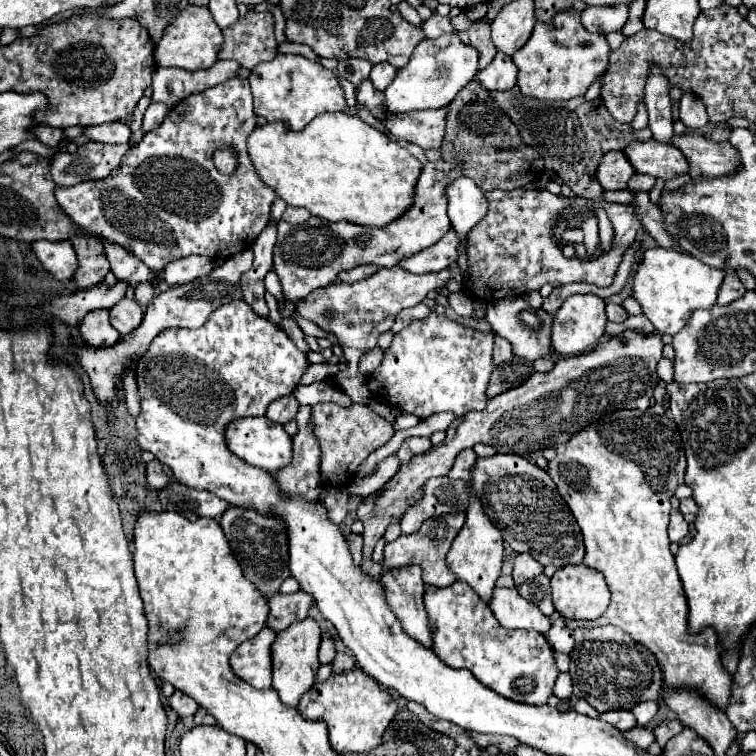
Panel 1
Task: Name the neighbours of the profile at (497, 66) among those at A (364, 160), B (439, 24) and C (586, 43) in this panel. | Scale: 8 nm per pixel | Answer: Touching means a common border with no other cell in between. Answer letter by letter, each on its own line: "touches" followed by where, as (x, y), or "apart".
A: apart
B: apart
C: touches (516, 67)

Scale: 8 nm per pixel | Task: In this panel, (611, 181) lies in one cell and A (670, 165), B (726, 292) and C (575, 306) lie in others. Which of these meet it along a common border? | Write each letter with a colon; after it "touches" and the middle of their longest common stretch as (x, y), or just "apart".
A: touches (628, 160)
B: apart
C: apart

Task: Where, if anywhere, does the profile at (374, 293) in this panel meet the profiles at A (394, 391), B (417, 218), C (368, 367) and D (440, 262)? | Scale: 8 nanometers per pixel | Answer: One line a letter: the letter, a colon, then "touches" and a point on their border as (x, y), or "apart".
A: touches (368, 388)
B: touches (316, 289)
C: touches (360, 360)
D: touches (420, 274)

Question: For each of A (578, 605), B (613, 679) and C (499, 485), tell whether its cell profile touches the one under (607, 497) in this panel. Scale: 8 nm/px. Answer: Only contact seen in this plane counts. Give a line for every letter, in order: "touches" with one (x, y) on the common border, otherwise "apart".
A: touches (609, 599)
B: touches (637, 642)
C: touches (564, 500)

